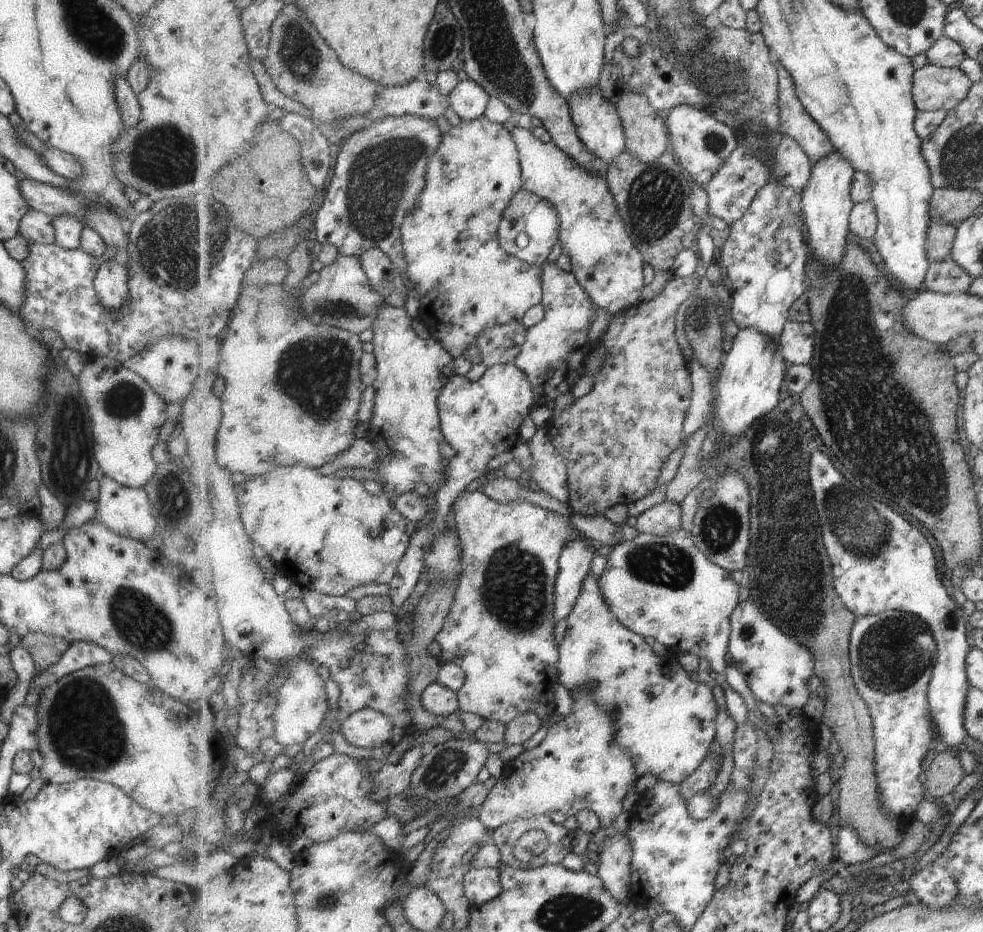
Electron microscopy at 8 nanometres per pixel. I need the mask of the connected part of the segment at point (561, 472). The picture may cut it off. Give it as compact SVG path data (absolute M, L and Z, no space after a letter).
M539 429L536 436L528 443L533 452L533 472L531 478L537 487L551 494L559 502L569 502L569 482L566 461L555 450L549 432Z

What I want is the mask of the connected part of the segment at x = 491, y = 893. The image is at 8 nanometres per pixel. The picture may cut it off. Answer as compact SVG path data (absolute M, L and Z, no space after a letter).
M471 868L466 870L464 892L471 904L482 906L503 892L499 871L495 868Z

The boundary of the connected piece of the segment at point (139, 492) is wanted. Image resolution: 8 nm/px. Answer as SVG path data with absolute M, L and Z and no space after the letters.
M100 476L99 494L95 502L97 503L94 516L88 520L89 522L99 522L101 526L105 526L107 530L123 538L137 540L137 542L146 541L154 532L155 519L149 505L147 494L142 488L127 488L127 486L119 486L117 482L111 478Z

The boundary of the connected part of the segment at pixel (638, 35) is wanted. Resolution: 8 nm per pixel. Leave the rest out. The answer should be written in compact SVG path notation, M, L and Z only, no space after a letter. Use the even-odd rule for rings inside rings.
M630 23L615 33L608 32L604 73L599 89L605 96L613 97L615 102L618 97L630 92L645 94L649 98L649 104L662 115L677 106L691 105L706 111L719 109L730 112L736 116L737 122L748 120L771 132L779 131L779 70L763 34L749 32L747 29L731 29L723 23L716 28L705 28L705 34L707 40L703 42L701 50L691 56L691 62L685 62L681 56L671 54L664 40L665 33L661 29L655 32L651 28ZM652 34L660 40L650 42ZM627 38L641 42L641 54L637 58L631 58L623 51L623 42Z

